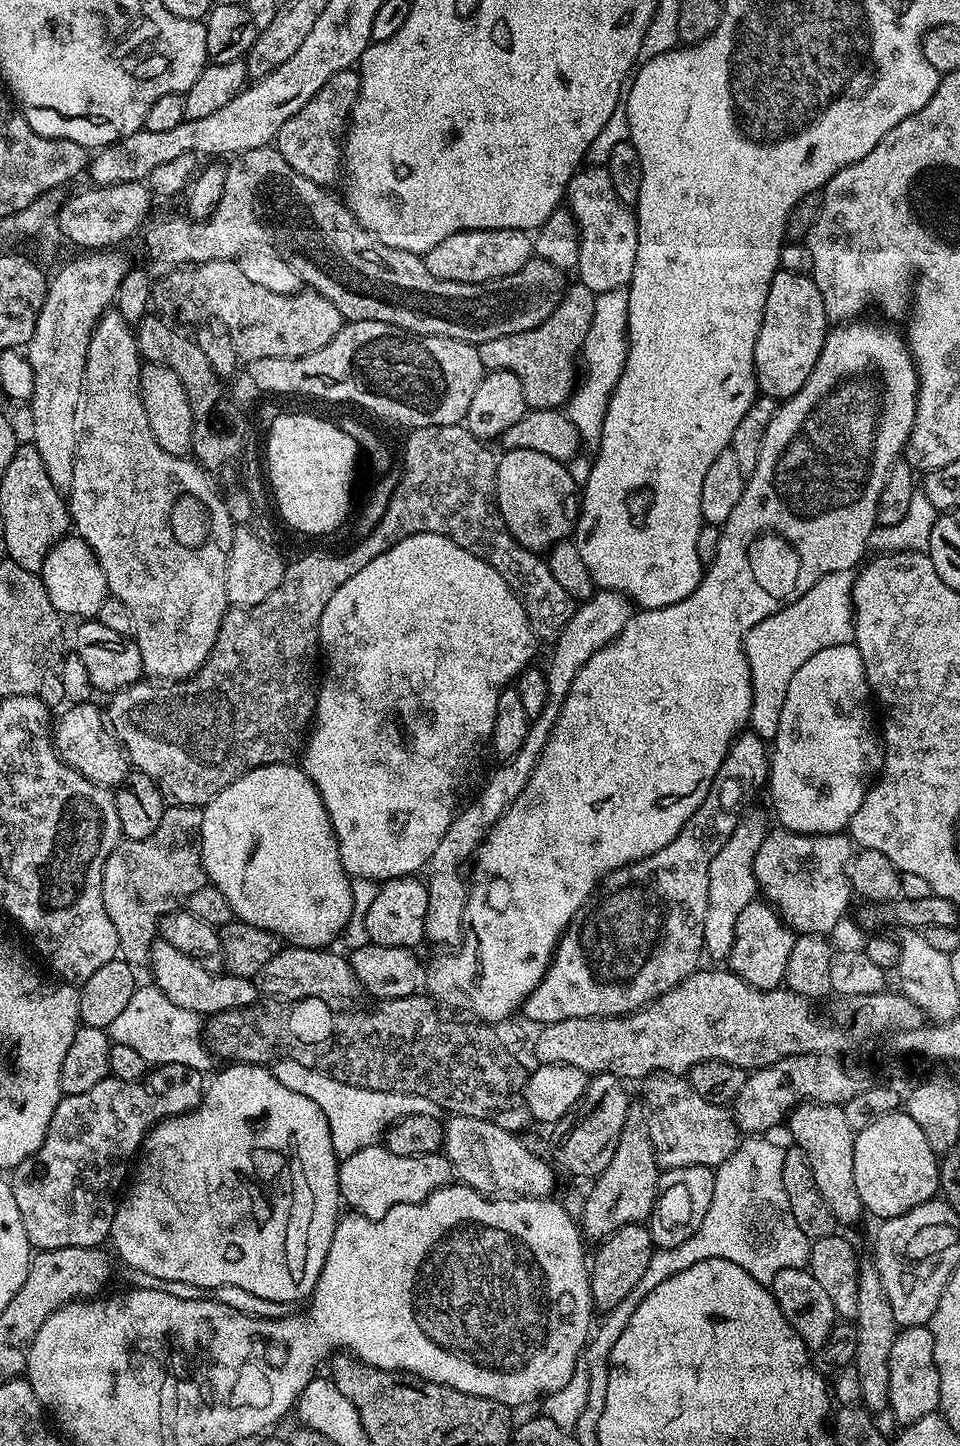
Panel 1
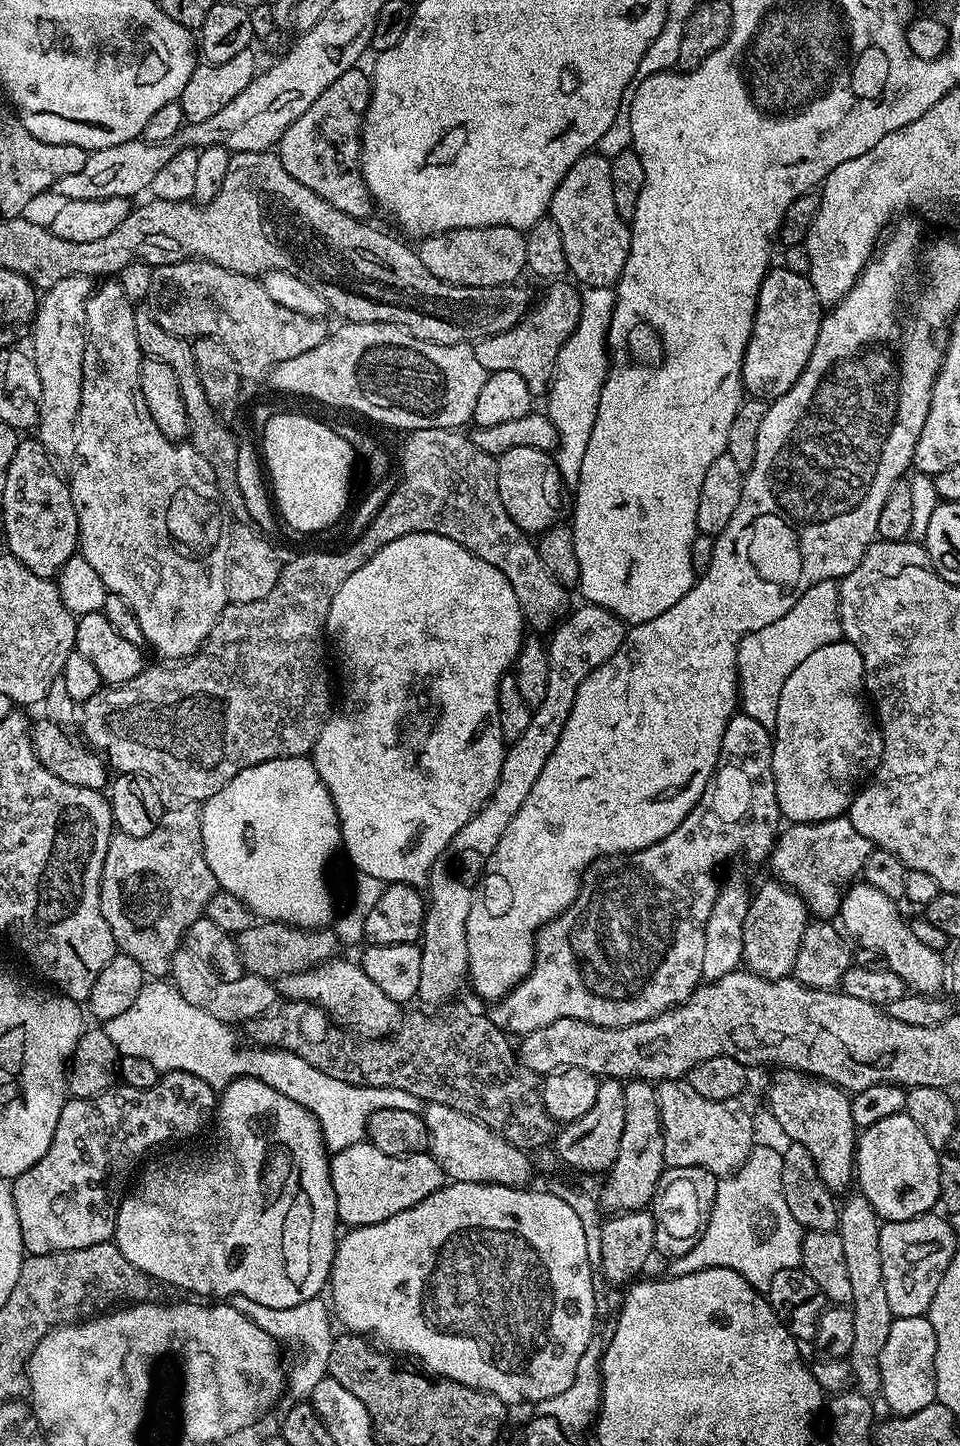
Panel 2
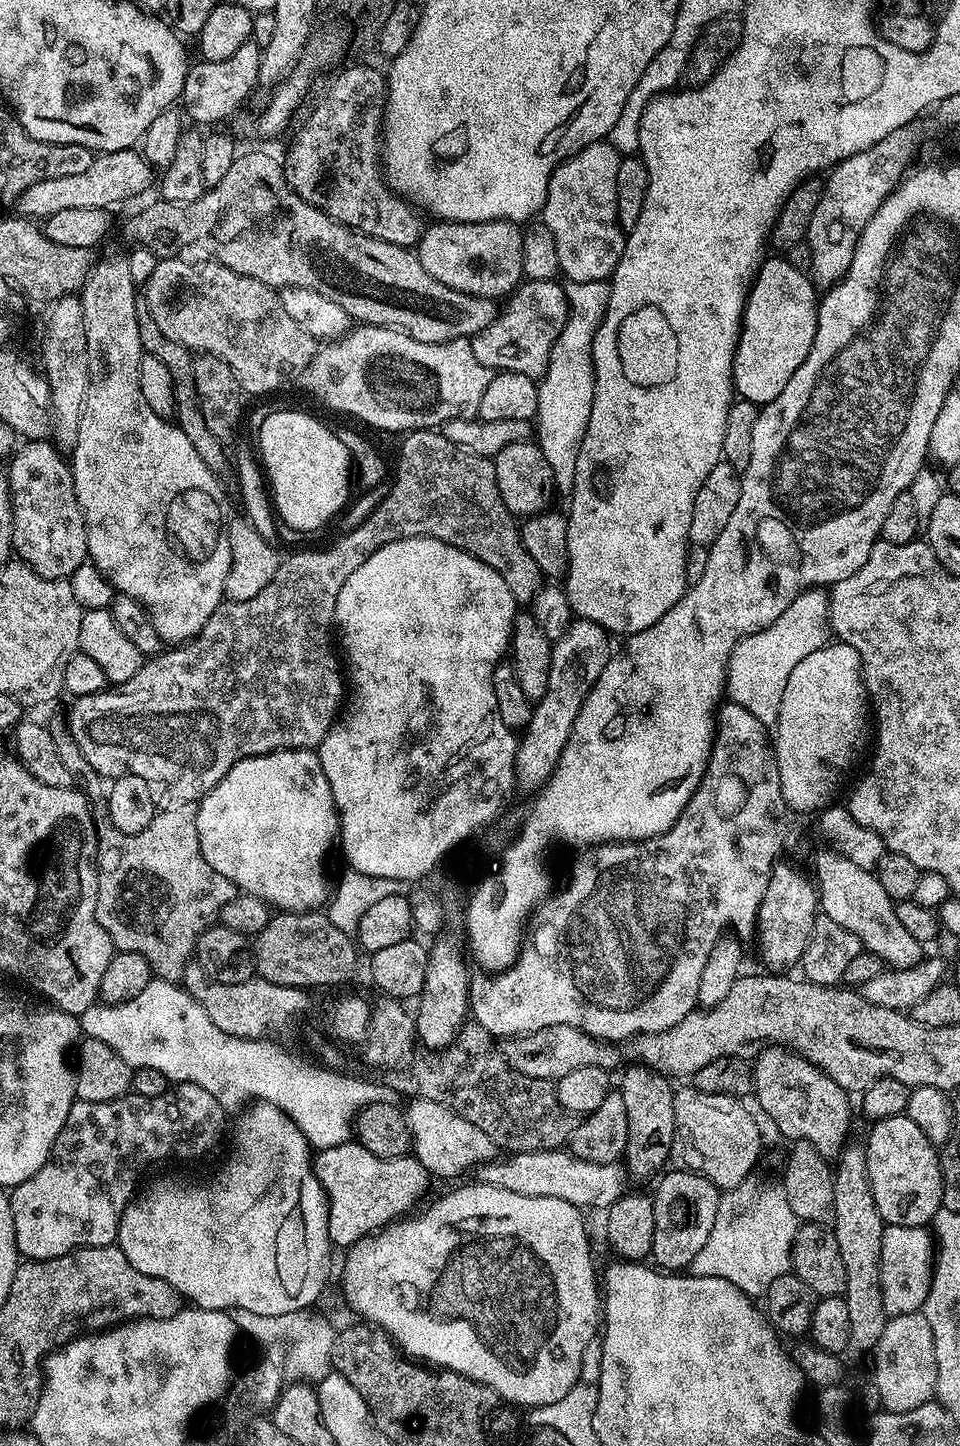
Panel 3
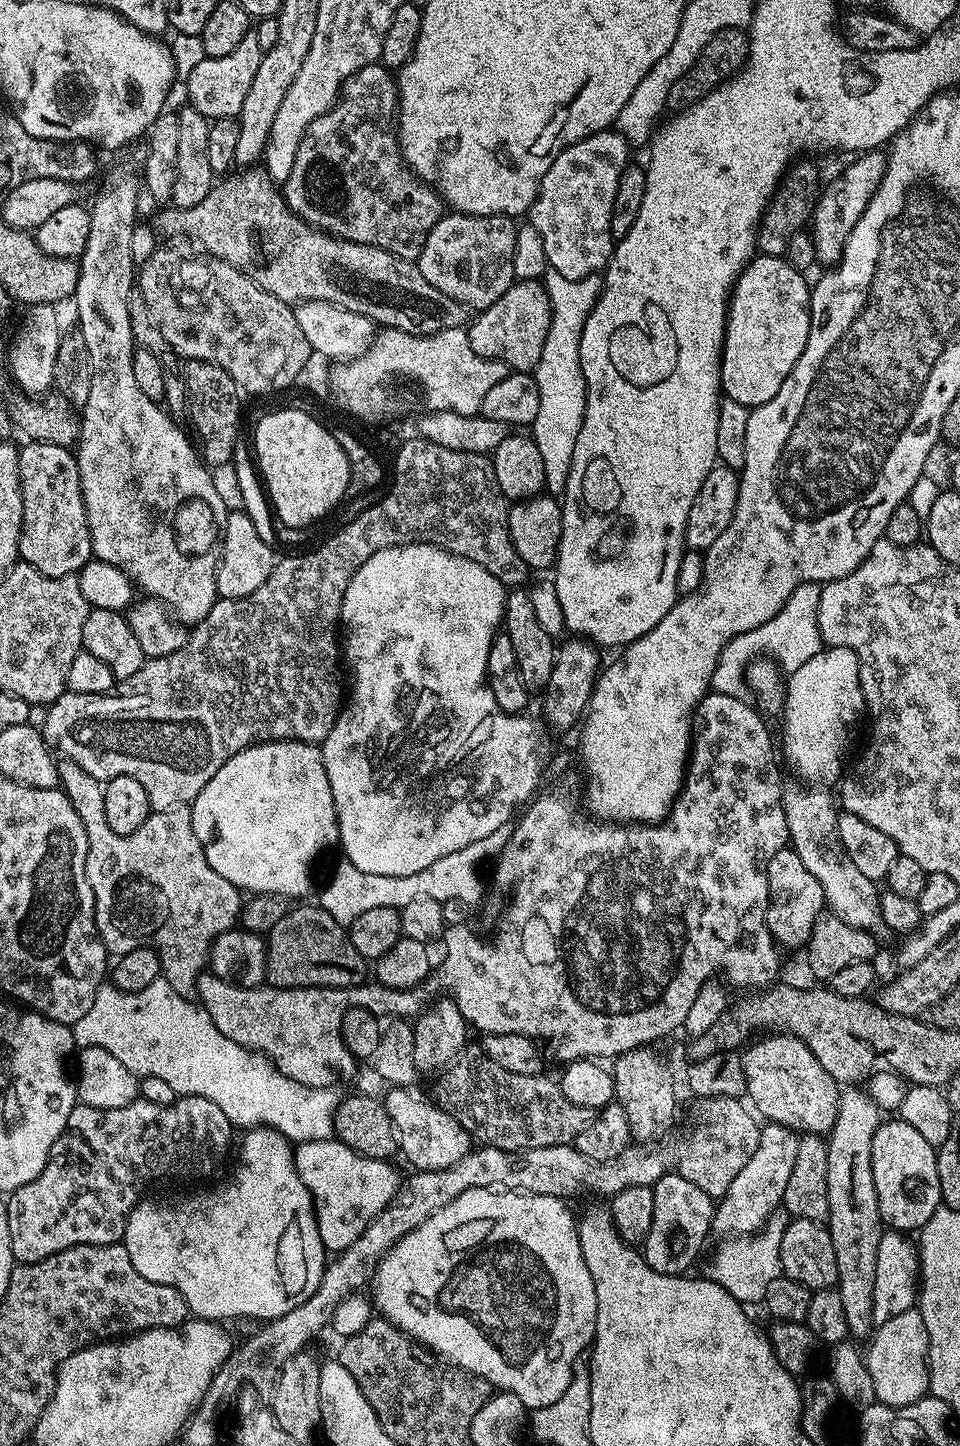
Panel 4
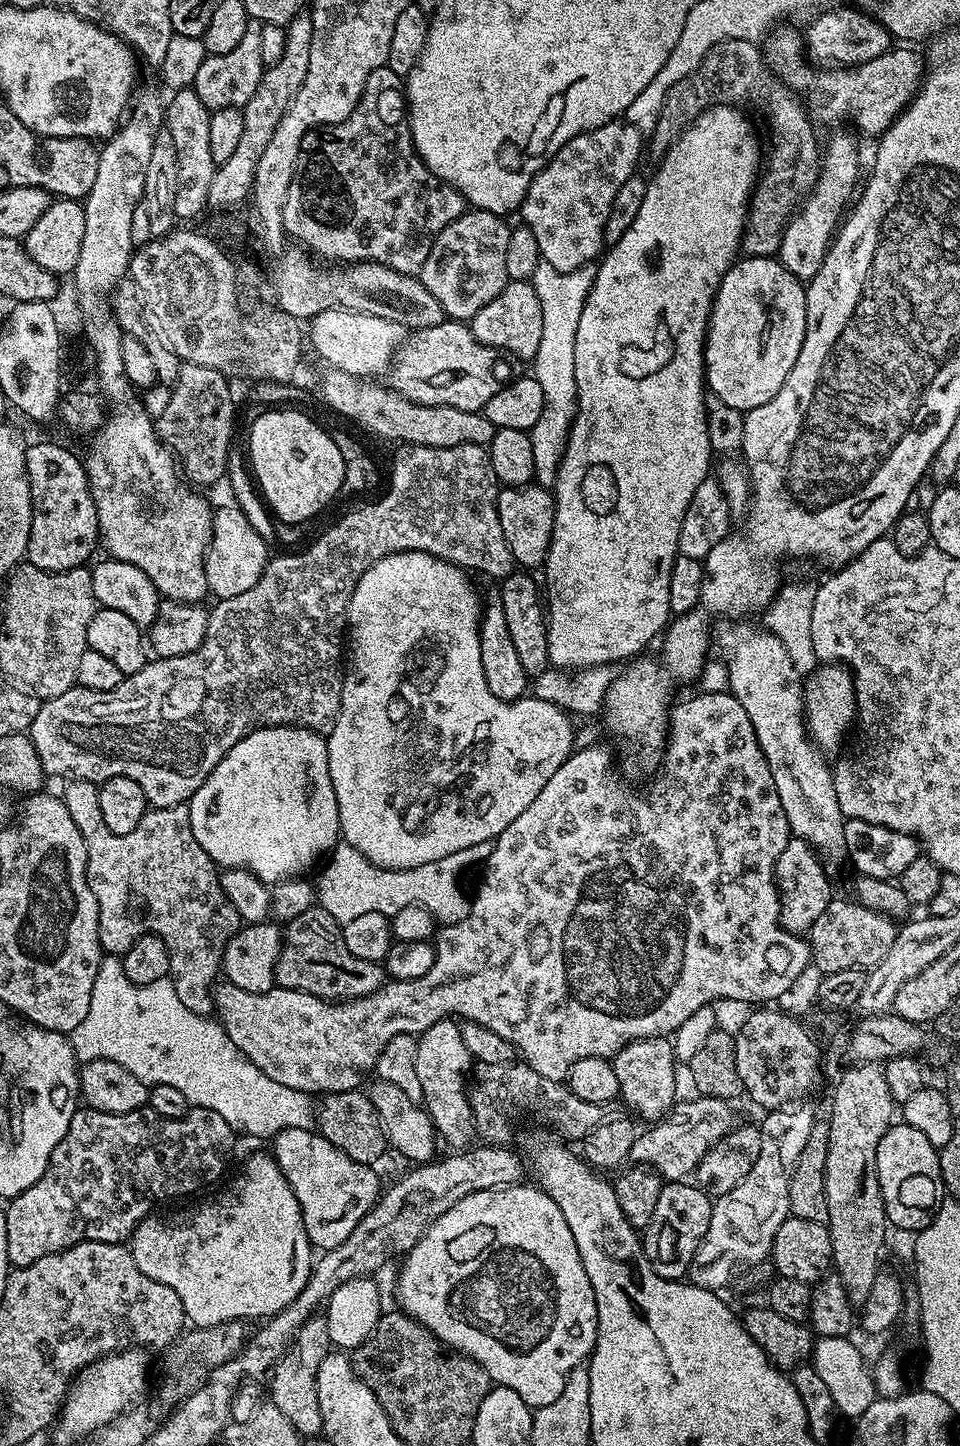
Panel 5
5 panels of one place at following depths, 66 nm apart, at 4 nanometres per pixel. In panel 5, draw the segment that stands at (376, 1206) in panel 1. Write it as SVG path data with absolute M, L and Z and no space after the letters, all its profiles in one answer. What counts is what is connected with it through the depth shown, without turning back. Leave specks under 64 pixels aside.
M287 1128L271 1137L270 1144L270 1155L282 1170L290 1190L294 1190L294 1198L298 1198L313 1249L341 1246L382 1195L377 1169L348 1157L312 1128Z

